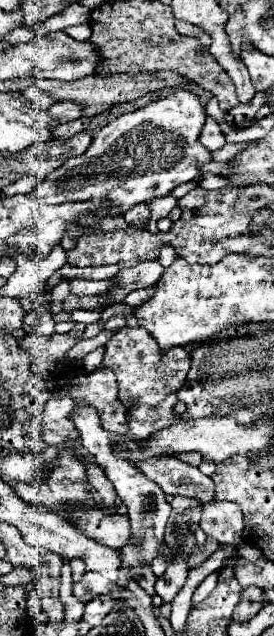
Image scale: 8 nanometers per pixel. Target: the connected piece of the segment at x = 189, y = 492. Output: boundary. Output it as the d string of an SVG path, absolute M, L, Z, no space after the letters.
M165 456L165 460L145 460L145 464L135 464L135 466L149 480L157 482L167 494L191 496L203 504L215 500L213 480L201 474L197 466L185 464L171 456Z

